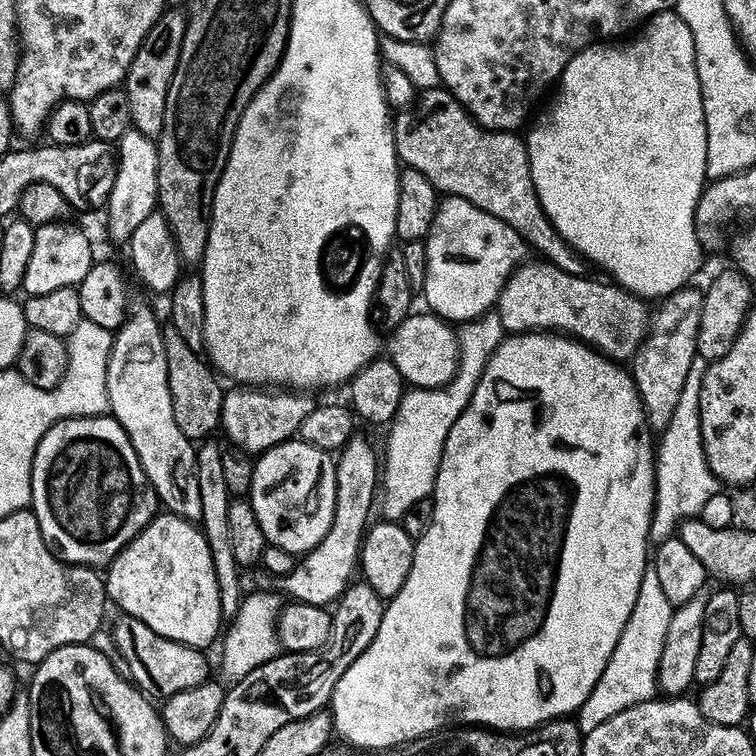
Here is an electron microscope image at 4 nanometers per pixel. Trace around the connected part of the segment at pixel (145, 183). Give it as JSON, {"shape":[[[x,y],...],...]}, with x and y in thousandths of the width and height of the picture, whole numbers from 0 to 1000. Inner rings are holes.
{"shape":[[[171,172],[156,187],[156,221],[151,251],[143,258],[140,279],[143,279],[143,307],[153,317],[173,319],[177,304],[183,304],[198,282],[208,279],[209,266],[209,209],[208,192],[187,175]]]}

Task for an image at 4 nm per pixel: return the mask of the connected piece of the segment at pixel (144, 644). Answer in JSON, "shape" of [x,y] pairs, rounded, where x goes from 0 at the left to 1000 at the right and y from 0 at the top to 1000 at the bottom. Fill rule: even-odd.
{"shape":[[[160,813],[157,819],[148,831],[148,847],[164,872],[163,882],[168,893],[187,915],[208,915],[212,923],[221,923],[241,913],[251,913],[276,898],[275,873],[266,858],[237,852],[225,844],[214,844],[214,839],[204,839],[204,833],[193,828],[193,823],[176,815]]]}

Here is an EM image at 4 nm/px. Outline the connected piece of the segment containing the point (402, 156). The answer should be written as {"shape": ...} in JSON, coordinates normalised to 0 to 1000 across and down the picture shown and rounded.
{"shape":[[[586,114],[557,120],[550,136],[522,155],[521,173],[525,208],[538,221],[563,230],[578,255],[616,262],[632,278],[653,283],[680,303],[700,329],[710,328],[724,348],[749,357],[749,362],[771,365],[779,358],[778,345],[741,313],[717,278],[701,230],[698,192],[684,176],[640,169]]]}

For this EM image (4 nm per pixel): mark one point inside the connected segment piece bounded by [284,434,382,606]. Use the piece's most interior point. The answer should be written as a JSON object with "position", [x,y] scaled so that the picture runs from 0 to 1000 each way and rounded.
{"position":[474,616]}

